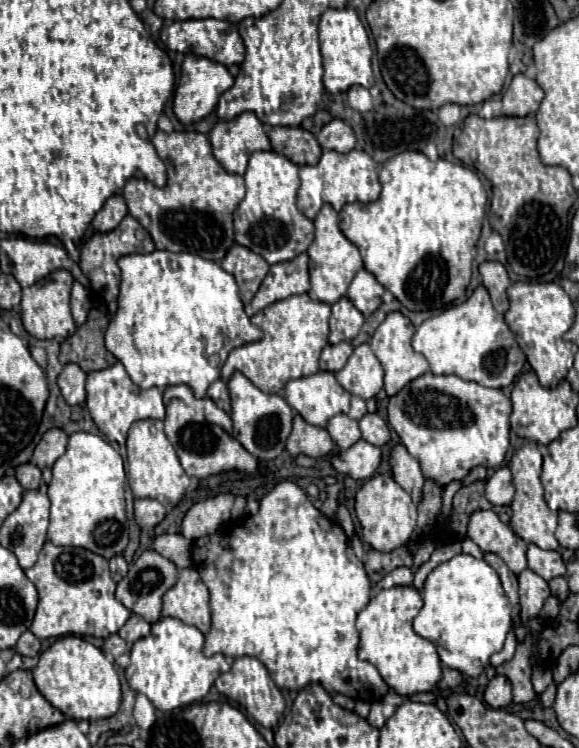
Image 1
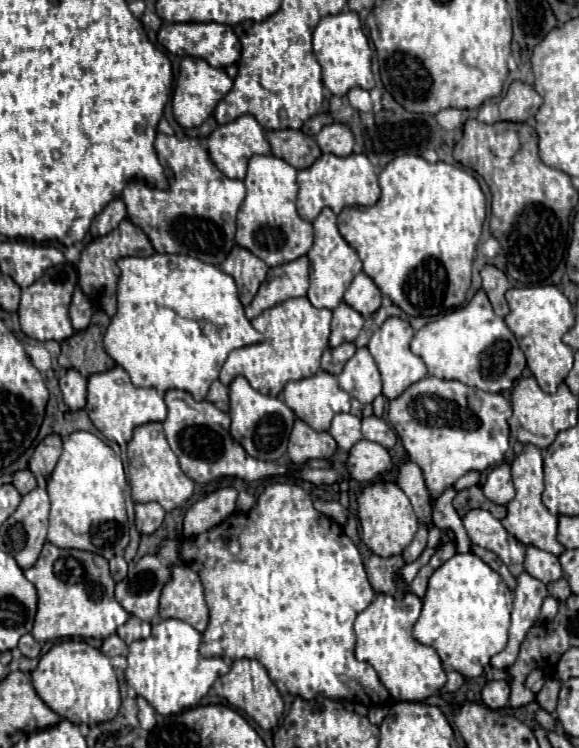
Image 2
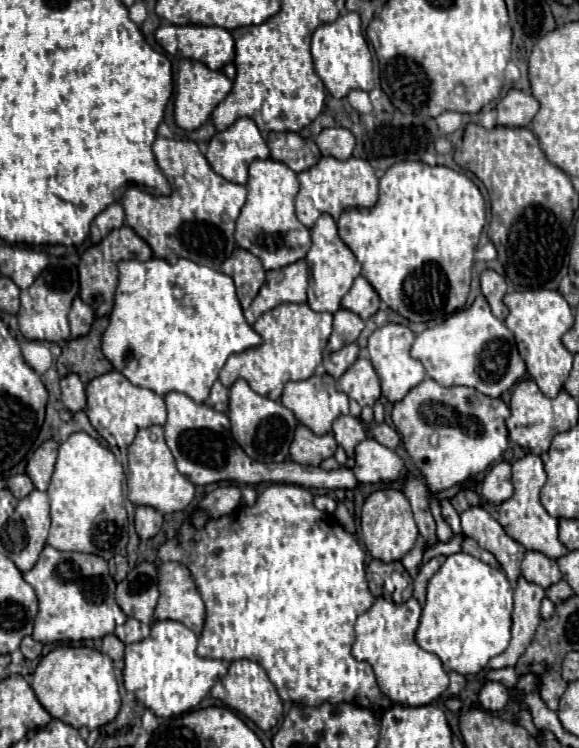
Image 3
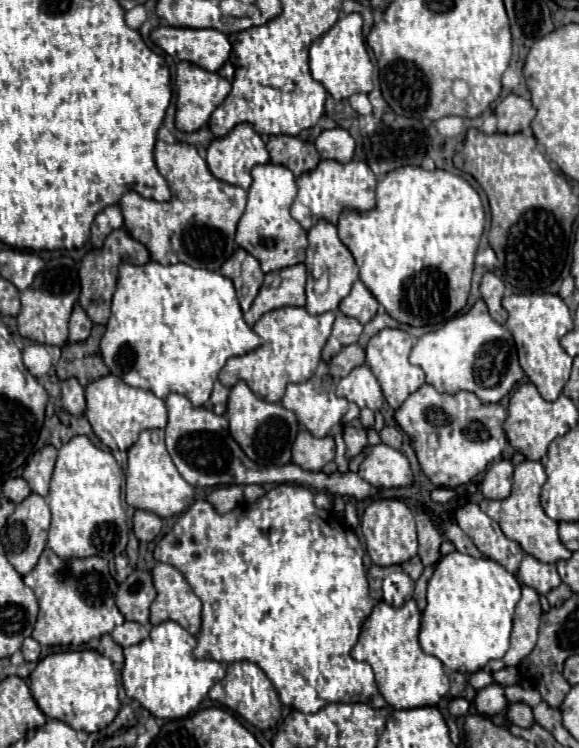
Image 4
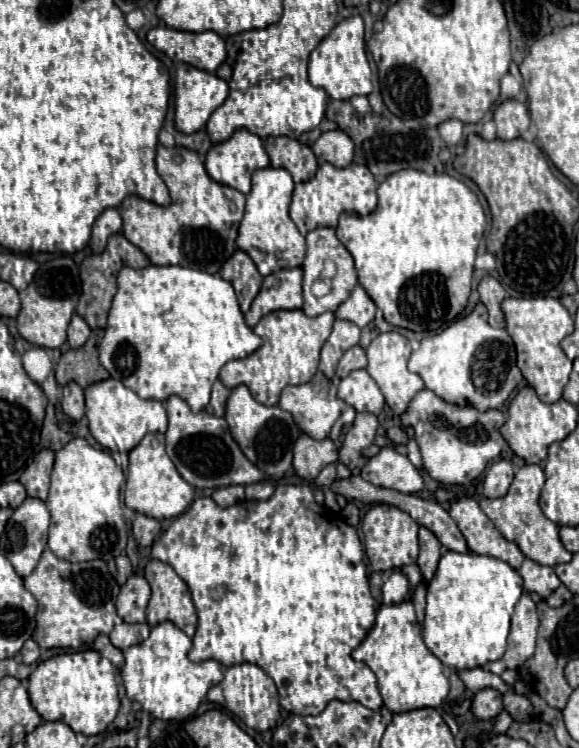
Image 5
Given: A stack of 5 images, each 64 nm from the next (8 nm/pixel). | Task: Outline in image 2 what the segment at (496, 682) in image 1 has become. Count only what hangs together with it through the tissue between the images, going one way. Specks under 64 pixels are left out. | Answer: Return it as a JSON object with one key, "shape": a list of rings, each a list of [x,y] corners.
{"shape":[[[492,680],[482,690],[482,700],[492,710],[498,710],[498,708],[506,706],[508,698],[510,698],[510,684],[508,684],[508,680]]]}

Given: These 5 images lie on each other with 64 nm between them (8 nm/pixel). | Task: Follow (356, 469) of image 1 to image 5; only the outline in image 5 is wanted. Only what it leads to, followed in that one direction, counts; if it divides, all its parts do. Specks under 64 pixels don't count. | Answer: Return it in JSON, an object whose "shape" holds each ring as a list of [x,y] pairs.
{"shape":[[[388,446],[380,448],[380,452],[364,464],[362,472],[364,474],[360,476],[372,482],[374,486],[392,488],[402,494],[420,492],[424,486],[414,464],[406,456],[398,454],[394,448],[388,448]]]}

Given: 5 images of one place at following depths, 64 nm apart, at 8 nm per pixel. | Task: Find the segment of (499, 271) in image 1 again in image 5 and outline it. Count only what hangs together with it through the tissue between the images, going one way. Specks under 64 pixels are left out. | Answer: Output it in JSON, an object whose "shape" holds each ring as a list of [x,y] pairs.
{"shape":[[[484,276],[478,286],[478,292],[480,292],[482,304],[488,308],[490,324],[496,328],[504,328],[506,324],[504,324],[504,312],[500,308],[500,302],[504,300],[506,292],[504,292],[502,284],[494,276]]]}

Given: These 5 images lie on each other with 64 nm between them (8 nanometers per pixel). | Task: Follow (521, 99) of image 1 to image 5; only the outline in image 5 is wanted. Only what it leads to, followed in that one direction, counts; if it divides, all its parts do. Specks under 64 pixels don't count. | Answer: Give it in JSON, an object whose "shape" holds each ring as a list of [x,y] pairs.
{"shape":[[[504,100],[494,112],[494,122],[498,126],[498,138],[502,140],[520,138],[530,126],[528,106],[518,100]]]}

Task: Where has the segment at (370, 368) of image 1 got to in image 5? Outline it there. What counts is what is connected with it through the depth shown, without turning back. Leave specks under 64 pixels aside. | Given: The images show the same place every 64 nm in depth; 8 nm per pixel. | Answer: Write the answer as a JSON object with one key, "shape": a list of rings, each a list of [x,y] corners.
{"shape":[[[354,370],[342,378],[338,384],[338,396],[354,406],[356,412],[372,412],[378,416],[384,408],[384,396],[366,370]]]}

